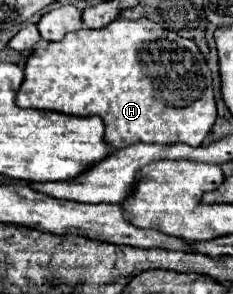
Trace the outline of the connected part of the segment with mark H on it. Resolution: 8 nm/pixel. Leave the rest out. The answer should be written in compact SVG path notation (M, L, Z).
M116 18L114 22L110 22L108 26L100 28L100 30L76 30L76 32L68 32L64 36L64 40L60 42L50 42L48 48L40 50L32 50L28 62L26 62L26 76L24 76L24 84L16 94L16 102L20 108L36 108L36 110L54 110L54 112L62 112L62 114L72 114L72 116L100 116L106 124L106 142L112 144L112 148L124 148L136 142L154 142L154 144L174 144L174 142L184 142L188 146L200 146L204 142L204 138L208 136L208 132L212 130L212 124L216 120L216 98L214 98L214 88L212 88L212 72L202 56L202 52L198 50L198 46L192 40L186 40L182 36L178 36L176 32L170 32L166 28L160 28L160 24L152 24L150 20L126 20L126 18Z

